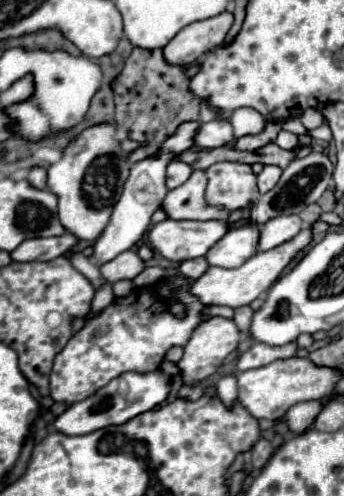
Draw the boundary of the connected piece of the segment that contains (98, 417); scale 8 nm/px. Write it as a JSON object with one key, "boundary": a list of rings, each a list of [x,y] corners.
{"boundary":[[[124,372],[120,376],[116,376],[112,382],[108,382],[104,388],[96,390],[92,396],[72,404],[64,414],[60,414],[54,422],[54,430],[62,432],[62,434],[90,434],[108,426],[120,426],[126,424],[128,420],[136,418],[138,414],[144,414],[156,406],[160,406],[162,402],[166,402],[170,394],[170,378],[160,372]]]}

